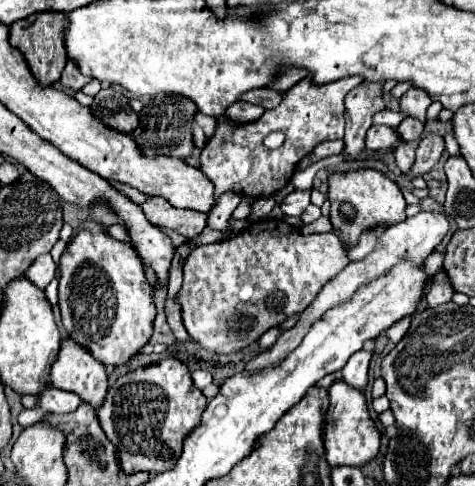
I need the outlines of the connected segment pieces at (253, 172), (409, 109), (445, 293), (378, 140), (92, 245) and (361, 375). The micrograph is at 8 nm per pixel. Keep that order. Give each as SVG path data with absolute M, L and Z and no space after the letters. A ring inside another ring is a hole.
M303 78L303 82L295 84L285 94L277 108L265 110L265 114L255 122L233 122L225 116L217 118L215 134L207 138L199 156L201 172L215 184L215 204L225 192L237 192L257 200L275 196L283 190L291 182L297 164L307 152L311 152L319 142L343 138L343 98L357 84L361 84L359 78L343 78L327 86L311 86L311 78ZM273 130L283 132L285 142L281 148L269 150L263 144L263 138Z
M409 88L409 90L401 96L399 110L401 110L401 112L407 112L407 116L413 116L413 118L425 122L425 110L427 110L429 104L431 104L431 100L427 98L427 94L423 94L423 90Z
M439 270L435 274L435 284L433 284L431 292L429 292L429 306L431 308L435 308L435 306L445 304L445 302L451 300L453 286L451 284L445 284L445 282L447 282L447 272L445 270Z
M371 126L365 142L369 150L391 150L399 144L399 134L395 128L389 126Z
M93 220L81 222L59 260L59 308L65 330L105 366L127 364L153 334L153 288L129 242L119 242Z
M359 350L359 354L353 354L349 360L347 360L347 366L343 366L341 370L341 378L357 388L357 390L363 390L367 386L367 368L369 368L369 360L371 360L371 354L373 352L365 352L365 350Z

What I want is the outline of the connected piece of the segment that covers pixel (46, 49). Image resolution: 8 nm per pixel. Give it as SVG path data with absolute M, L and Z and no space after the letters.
M39 12L9 26L9 42L15 44L21 50L21 54L25 54L25 60L35 78L41 82L41 86L49 86L61 78L61 72L67 62L67 48L65 48L67 26L69 18L65 12Z

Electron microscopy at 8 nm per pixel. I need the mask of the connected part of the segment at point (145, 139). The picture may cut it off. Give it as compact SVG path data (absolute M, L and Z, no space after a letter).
M159 94L153 100L149 100L145 104L143 112L139 114L139 128L133 132L133 138L143 148L145 154L147 152L149 154L167 154L167 156L177 156L177 158L185 160L193 148L191 126L193 126L195 112L197 112L197 106L191 100Z

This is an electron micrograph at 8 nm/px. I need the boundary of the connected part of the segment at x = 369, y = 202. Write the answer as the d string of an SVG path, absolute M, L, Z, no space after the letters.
M371 168L335 172L329 176L327 198L331 202L331 222L341 230L345 246L353 246L361 232L369 230L375 224L395 224L405 218L405 198L397 182L387 174Z

